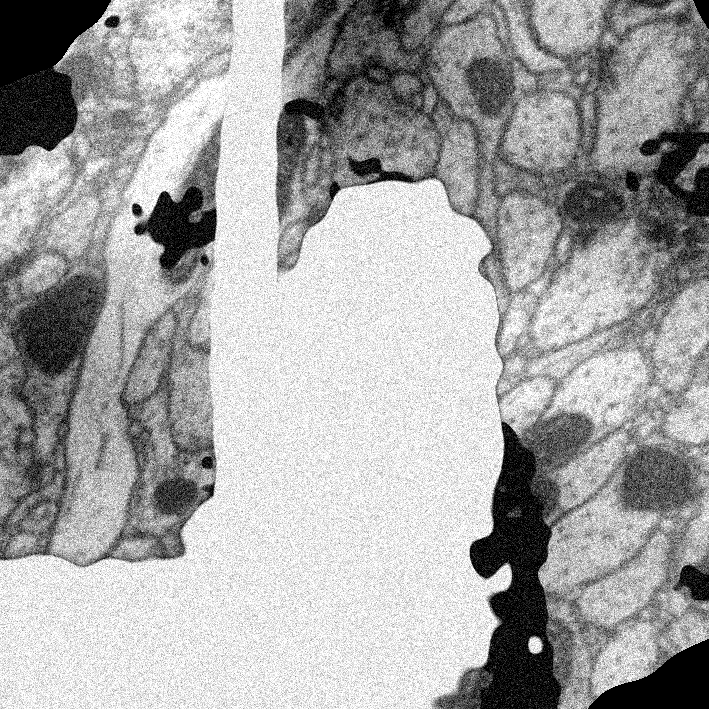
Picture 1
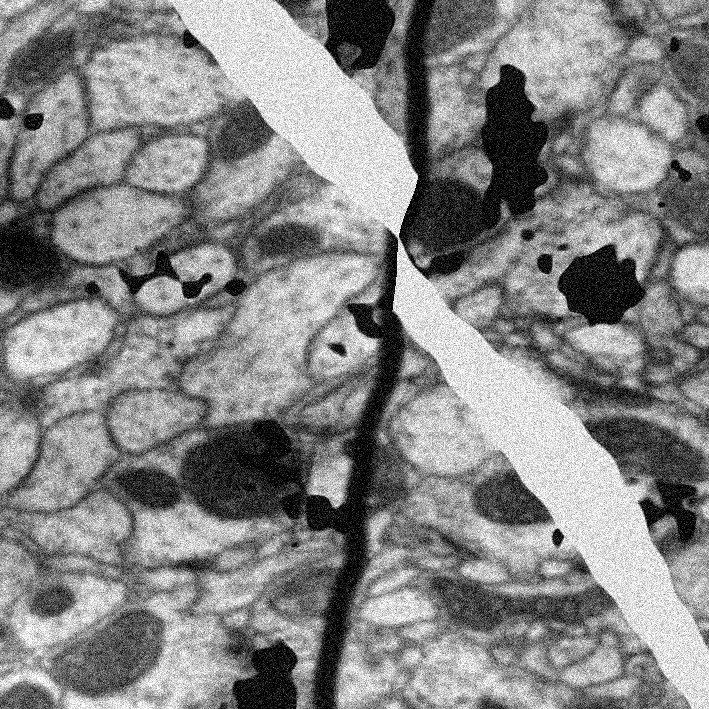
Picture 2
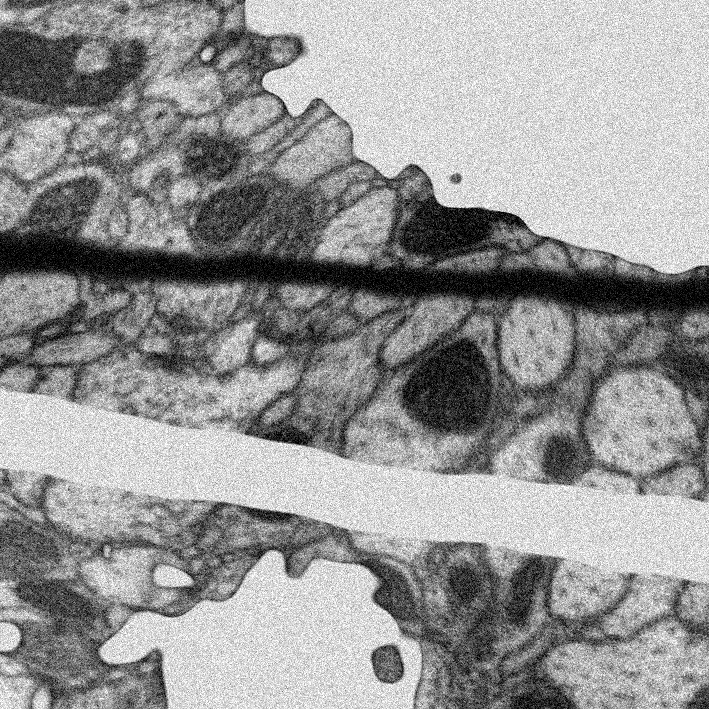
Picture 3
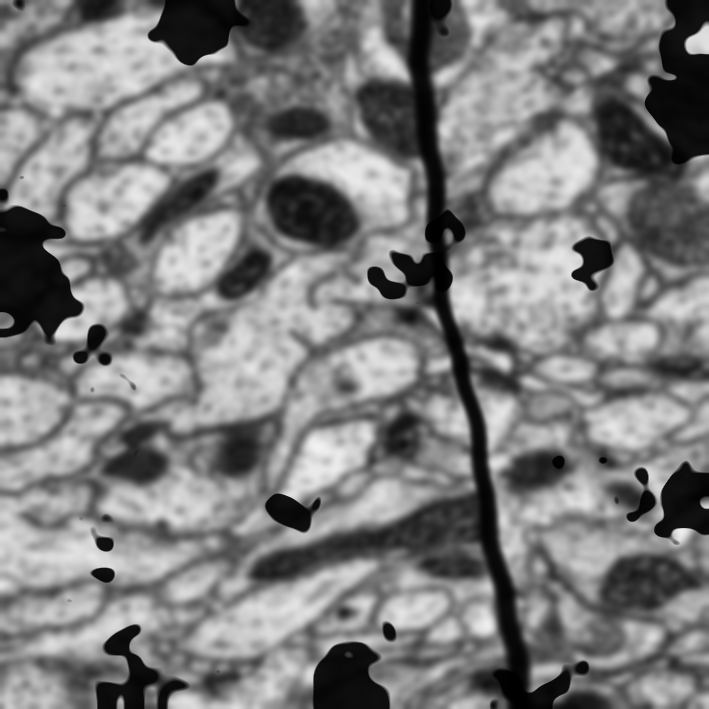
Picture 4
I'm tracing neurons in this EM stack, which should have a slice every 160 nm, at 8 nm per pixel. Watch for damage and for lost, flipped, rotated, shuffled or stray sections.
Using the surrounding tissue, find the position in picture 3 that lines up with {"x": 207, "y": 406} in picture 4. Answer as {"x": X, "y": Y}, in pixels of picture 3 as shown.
{"x": 491, "y": 255}

